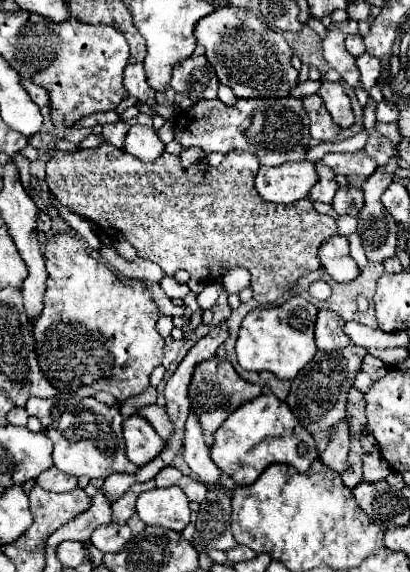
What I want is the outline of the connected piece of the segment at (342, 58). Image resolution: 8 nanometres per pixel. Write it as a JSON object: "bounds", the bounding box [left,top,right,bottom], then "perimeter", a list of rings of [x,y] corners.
{"bounds":[323,21,361,89],"perimeter":[[[355,21],[331,23],[327,29],[327,37],[323,41],[323,57],[331,67],[337,69],[337,73],[343,77],[347,85],[357,89],[361,85],[359,85],[359,71],[355,65],[355,57],[349,55],[345,49],[345,37],[351,33],[359,33]]]}

